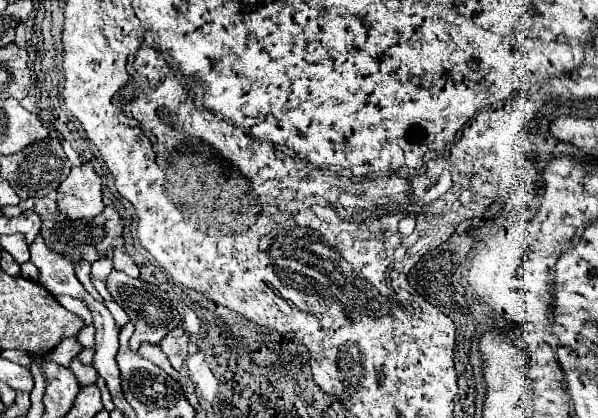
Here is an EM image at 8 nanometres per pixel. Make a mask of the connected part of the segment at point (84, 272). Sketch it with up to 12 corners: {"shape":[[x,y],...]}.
{"shape":[[75,263],[77,279],[96,300],[103,302],[91,283],[91,263]]}

